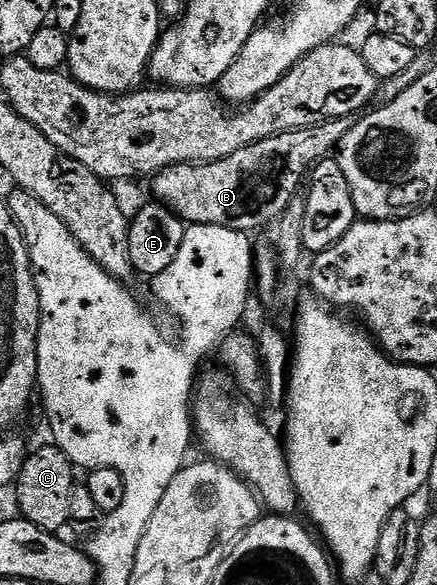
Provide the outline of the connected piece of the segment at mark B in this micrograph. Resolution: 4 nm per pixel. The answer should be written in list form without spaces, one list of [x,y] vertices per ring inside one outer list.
[[[343,116],[337,120],[327,120],[315,128],[303,128],[293,132],[283,132],[265,140],[254,142],[230,158],[209,160],[207,164],[175,164],[164,168],[151,177],[152,192],[157,201],[179,216],[185,225],[190,224],[224,224],[239,232],[255,233],[255,228],[263,224],[279,221],[280,215],[290,206],[290,202],[301,191],[300,183],[305,183],[310,169],[317,162],[325,159],[331,150],[339,149],[342,138],[351,130],[353,117]]]

